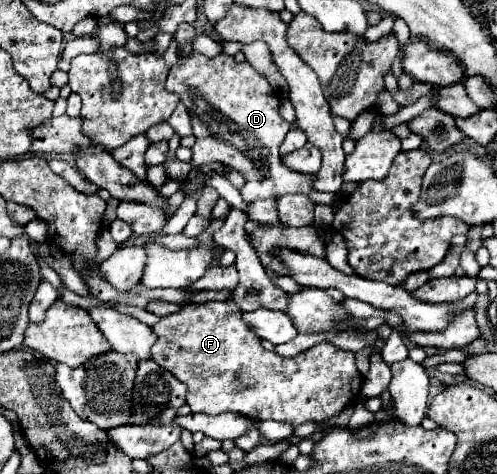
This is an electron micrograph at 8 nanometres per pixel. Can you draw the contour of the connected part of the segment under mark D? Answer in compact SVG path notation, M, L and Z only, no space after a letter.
M191 53L171 67L165 87L171 93L177 93L189 109L193 135L197 137L193 147L193 165L167 163L167 175L171 179L185 179L191 167L219 161L245 177L241 197L247 205L257 199L283 197L287 193L301 193L309 197L315 189L313 177L281 165L279 147L291 125L279 115L279 93L247 61L237 63L229 55L205 57L201 53Z

